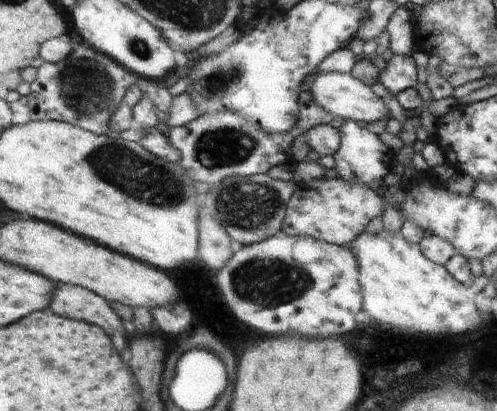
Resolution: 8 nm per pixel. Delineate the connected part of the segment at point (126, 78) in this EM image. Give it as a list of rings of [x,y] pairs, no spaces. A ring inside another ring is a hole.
[[[85,41],[74,44],[73,53],[65,57],[65,61],[43,63],[37,68],[37,79],[30,84],[31,93],[26,95],[30,121],[63,121],[99,135],[109,133],[111,117],[123,102],[124,91],[129,85],[139,85],[142,95],[147,95],[151,103],[155,103],[155,111],[160,115],[164,130],[173,105],[169,87],[161,80],[145,79],[131,73]]]

